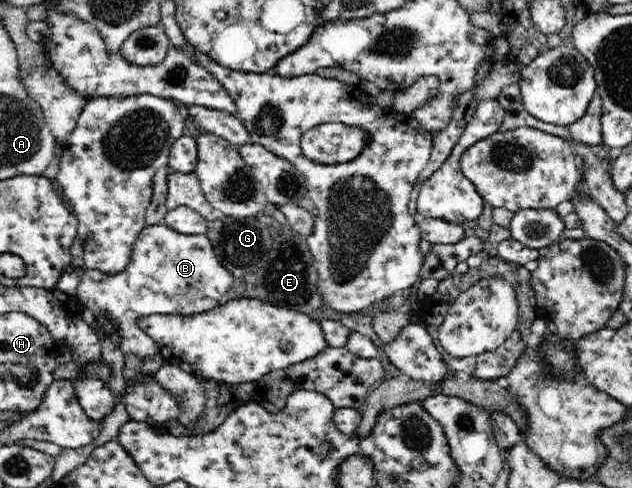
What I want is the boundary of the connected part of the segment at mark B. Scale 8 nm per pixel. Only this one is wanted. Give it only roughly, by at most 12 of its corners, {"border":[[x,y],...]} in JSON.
{"border":[[147,226],[126,269],[85,269],[76,298],[122,354],[160,349],[136,324],[228,302],[205,234]]}

